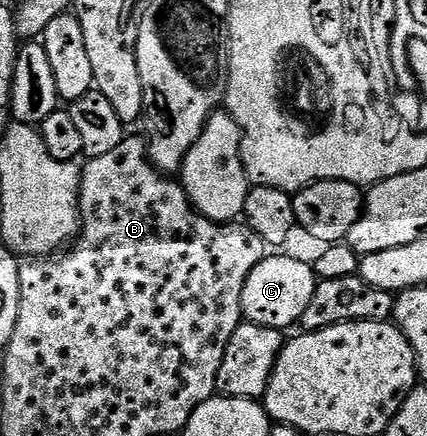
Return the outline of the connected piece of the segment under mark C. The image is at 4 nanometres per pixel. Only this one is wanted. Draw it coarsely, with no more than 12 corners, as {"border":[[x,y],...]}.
{"border":[[268,254],[249,273],[243,318],[295,327],[314,266]]}

